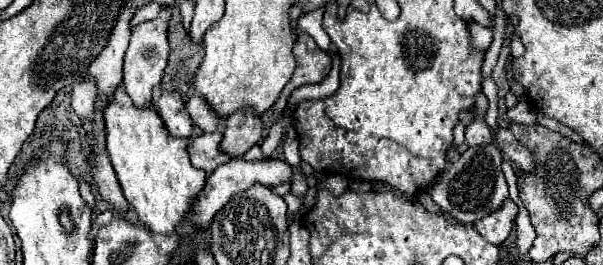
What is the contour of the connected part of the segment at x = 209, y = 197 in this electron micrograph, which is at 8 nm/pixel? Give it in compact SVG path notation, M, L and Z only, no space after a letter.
M232 158L230 162L218 166L218 168L208 176L206 188L200 192L198 200L194 202L194 210L192 210L190 216L188 216L190 220L186 220L186 224L182 224L180 232L182 232L182 234L190 234L190 232L194 232L196 228L206 228L206 226L210 224L212 216L214 216L234 194L252 188L256 182L260 182L260 184L272 188L272 186L278 186L278 184L284 184L284 182L292 184L292 176L294 176L292 166L290 166L288 162L284 162L284 160L256 160L256 162L246 162L244 158Z

